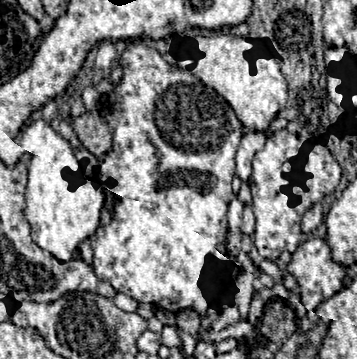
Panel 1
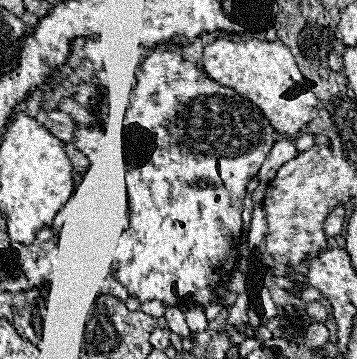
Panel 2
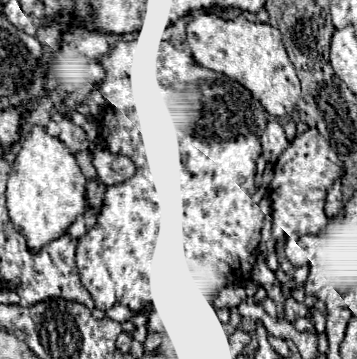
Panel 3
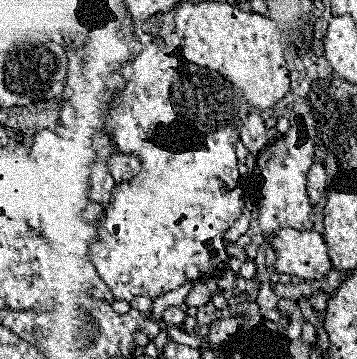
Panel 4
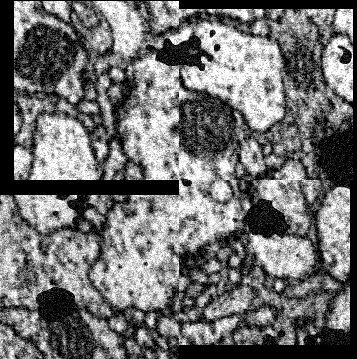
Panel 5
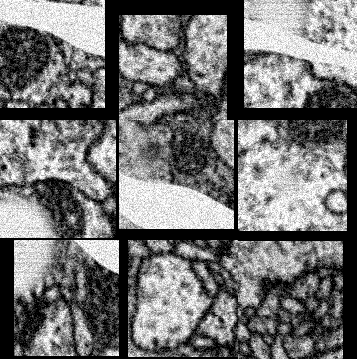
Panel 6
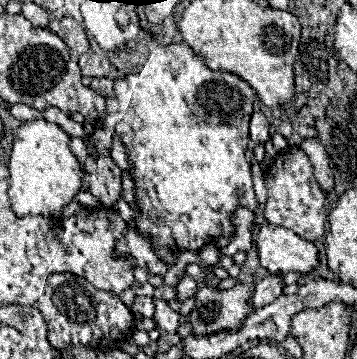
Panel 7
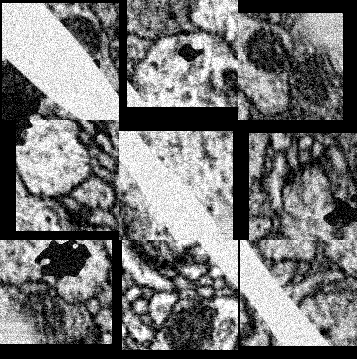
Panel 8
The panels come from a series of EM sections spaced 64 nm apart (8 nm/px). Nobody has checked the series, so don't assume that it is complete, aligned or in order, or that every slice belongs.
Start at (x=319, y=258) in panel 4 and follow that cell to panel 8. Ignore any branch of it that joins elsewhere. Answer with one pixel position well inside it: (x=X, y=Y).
(x=276, y=240)

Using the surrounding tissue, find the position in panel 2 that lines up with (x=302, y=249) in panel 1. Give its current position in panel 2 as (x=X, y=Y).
(x=326, y=257)

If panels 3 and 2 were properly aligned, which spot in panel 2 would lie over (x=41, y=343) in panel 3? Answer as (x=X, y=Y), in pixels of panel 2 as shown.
(x=34, y=329)

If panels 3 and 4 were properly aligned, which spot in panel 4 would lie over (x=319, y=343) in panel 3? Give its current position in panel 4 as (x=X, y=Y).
(x=299, y=318)

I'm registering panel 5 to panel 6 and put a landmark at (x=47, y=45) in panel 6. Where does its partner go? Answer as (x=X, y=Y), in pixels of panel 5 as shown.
(x=79, y=45)

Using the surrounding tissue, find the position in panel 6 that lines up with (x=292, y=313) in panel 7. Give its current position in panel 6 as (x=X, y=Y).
(x=150, y=116)

